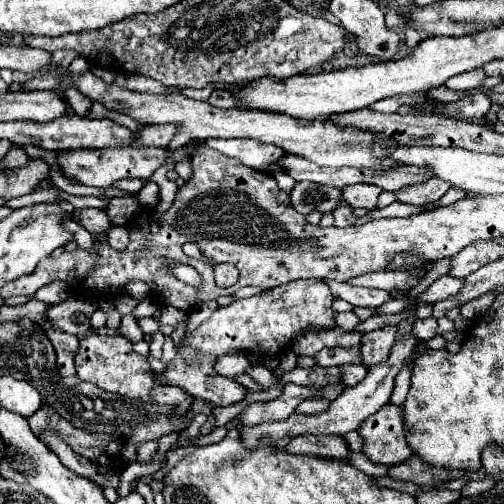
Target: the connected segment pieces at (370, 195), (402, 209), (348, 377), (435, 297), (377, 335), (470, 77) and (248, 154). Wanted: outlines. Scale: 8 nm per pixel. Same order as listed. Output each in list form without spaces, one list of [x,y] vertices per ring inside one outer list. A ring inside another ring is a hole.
[[[369,183],[347,185],[347,187],[343,187],[341,191],[343,191],[343,199],[345,199],[351,207],[365,207],[365,209],[373,209],[375,203],[377,203],[377,197],[383,192],[381,187],[369,185]]]
[[[391,203],[387,207],[383,207],[383,211],[379,211],[383,217],[409,217],[409,215],[415,215],[415,213],[421,213],[425,209],[421,207],[413,207],[413,205],[405,205],[405,203]]]
[[[343,365],[339,367],[343,373],[343,383],[345,385],[355,385],[357,381],[363,381],[367,375],[367,369],[361,365]]]
[[[439,277],[437,281],[431,283],[431,287],[417,297],[417,301],[441,301],[441,299],[451,299],[455,295],[459,295],[459,291],[463,289],[461,285],[465,285],[465,279],[455,279],[455,277]]]
[[[381,327],[363,337],[363,343],[361,343],[363,361],[361,363],[367,369],[371,369],[373,365],[385,365],[389,361],[395,333],[397,333],[397,327]]]
[[[475,69],[475,71],[469,71],[469,73],[461,73],[461,75],[455,75],[451,77],[445,87],[447,89],[453,89],[453,91],[469,91],[469,89],[477,89],[485,79],[485,73],[483,69]]]
[[[207,139],[205,143],[257,171],[277,171],[277,167],[271,165],[277,163],[281,155],[285,155],[285,151],[281,151],[277,145],[267,145],[259,141],[255,143],[251,139]]]

